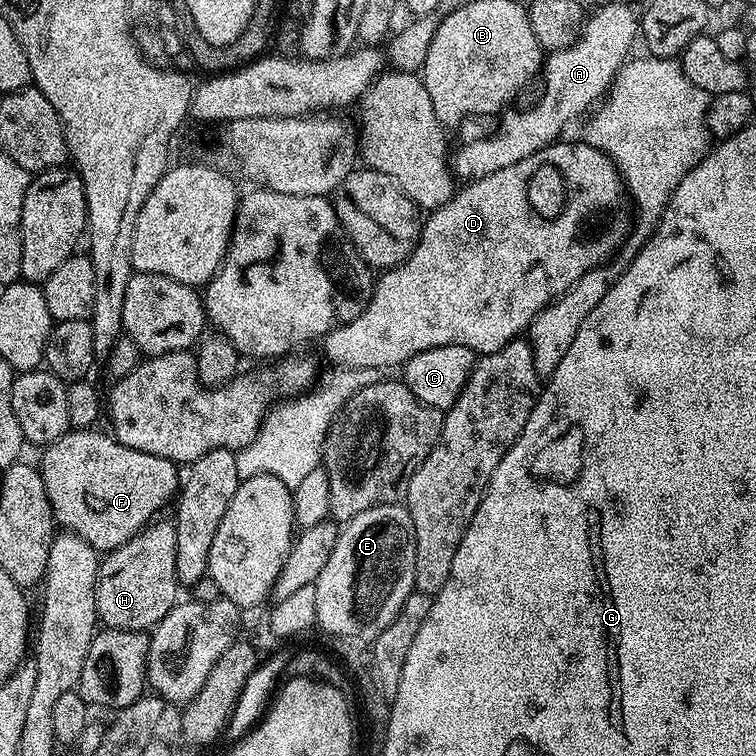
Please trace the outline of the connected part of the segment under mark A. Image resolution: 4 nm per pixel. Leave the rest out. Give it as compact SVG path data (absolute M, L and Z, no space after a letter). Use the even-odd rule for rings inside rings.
M604 4L593 16L591 13L585 19L579 36L567 48L551 53L543 61L544 93L541 94L540 101L521 112L505 111L499 117L500 125L488 137L468 140L457 152L455 149L450 160L455 175L459 179L461 176L461 181L464 182L486 178L486 174L514 166L514 162L530 158L530 154L539 153L546 145L559 141L560 131L571 120L579 121L612 87L617 72L629 59L628 51L635 40L637 43L638 16L626 5Z

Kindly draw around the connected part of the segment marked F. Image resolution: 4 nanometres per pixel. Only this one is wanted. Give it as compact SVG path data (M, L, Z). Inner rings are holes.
M91 428L69 430L62 438L58 438L58 442L47 445L41 451L44 453L38 459L38 467L57 525L65 532L78 534L78 538L86 538L86 542L90 542L97 553L107 554L130 542L163 513L160 511L167 504L169 507L175 501L182 483L182 472L173 460L127 448L118 444L115 436L100 431Z

